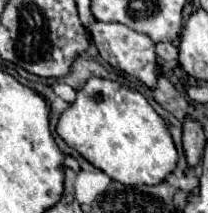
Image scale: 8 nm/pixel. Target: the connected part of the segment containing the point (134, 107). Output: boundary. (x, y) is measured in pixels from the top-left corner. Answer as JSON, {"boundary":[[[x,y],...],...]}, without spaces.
{"boundary":[[[91,77],[61,115],[57,135],[91,165],[123,185],[159,185],[177,165],[177,149],[165,121],[139,91]]]}

